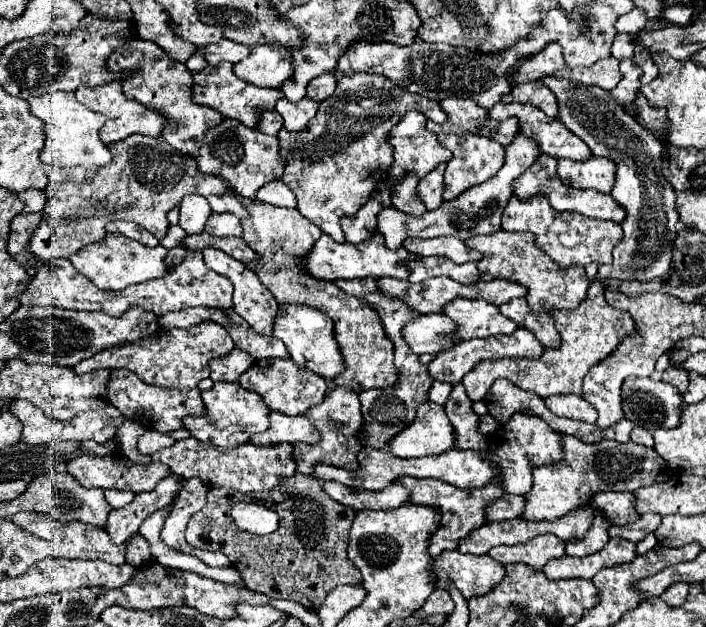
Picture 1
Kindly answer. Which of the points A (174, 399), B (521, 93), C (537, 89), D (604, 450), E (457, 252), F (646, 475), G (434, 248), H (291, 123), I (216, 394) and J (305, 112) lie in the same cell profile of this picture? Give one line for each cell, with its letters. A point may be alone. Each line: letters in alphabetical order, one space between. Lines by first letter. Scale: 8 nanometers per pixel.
A
B C
D F
E G
H J
I

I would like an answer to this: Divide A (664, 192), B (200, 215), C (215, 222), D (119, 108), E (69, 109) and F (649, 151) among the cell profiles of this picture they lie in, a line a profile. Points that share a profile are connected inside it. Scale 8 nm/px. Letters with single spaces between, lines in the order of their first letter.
A F
B
C
D
E

